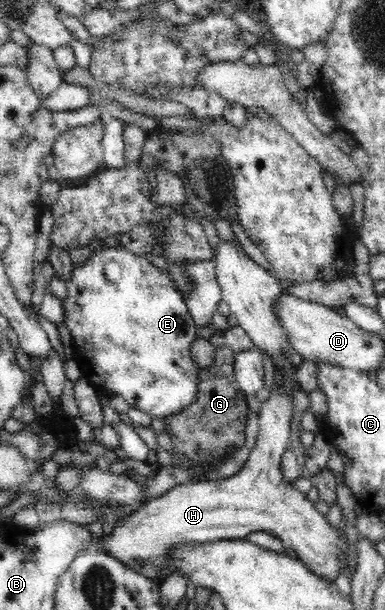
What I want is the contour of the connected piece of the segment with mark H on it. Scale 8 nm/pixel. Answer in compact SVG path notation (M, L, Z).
M276 386L272 388L272 394L266 402L262 404L260 408L259 416L259 433L257 435L257 441L251 450L249 457L243 467L240 470L233 474L231 477L226 477L226 480L190 480L189 482L184 482L179 485L175 485L170 489L170 492L166 492L160 497L149 499L144 505L138 508L138 510L132 512L129 517L125 518L125 521L122 522L120 526L117 526L117 529L112 529L109 533L103 533L102 536L99 537L102 542L102 547L106 547L106 551L110 552L110 555L114 556L118 560L121 560L128 568L132 568L136 572L147 576L150 579L157 579L160 582L164 580L164 576L168 576L170 571L164 571L166 568L166 557L167 551L171 550L171 547L178 547L179 542L192 542L194 545L206 545L208 542L218 542L218 541L227 541L234 539L246 539L250 533L258 532L258 531L266 531L267 533L272 533L275 537L278 537L280 540L284 542L284 546L286 548L290 548L294 554L296 554L296 558L299 558L307 567L310 567L312 571L317 573L318 576L330 578L330 580L335 581L340 574L344 574L344 576L348 577L348 540L346 539L346 535L340 532L338 527L332 526L330 522L328 522L328 518L326 515L320 513L315 507L314 503L310 501L304 493L300 493L297 489L297 486L289 483L284 479L282 471L281 471L281 460L283 454L287 451L289 447L289 436L290 436L290 422L292 419L292 410L293 410L293 400L292 392L290 390L278 390Z

